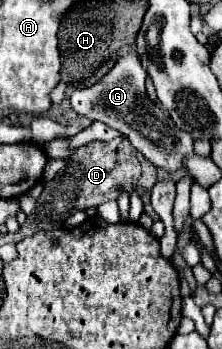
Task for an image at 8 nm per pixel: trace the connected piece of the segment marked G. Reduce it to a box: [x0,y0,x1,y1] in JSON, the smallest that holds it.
[69,51,193,173]

